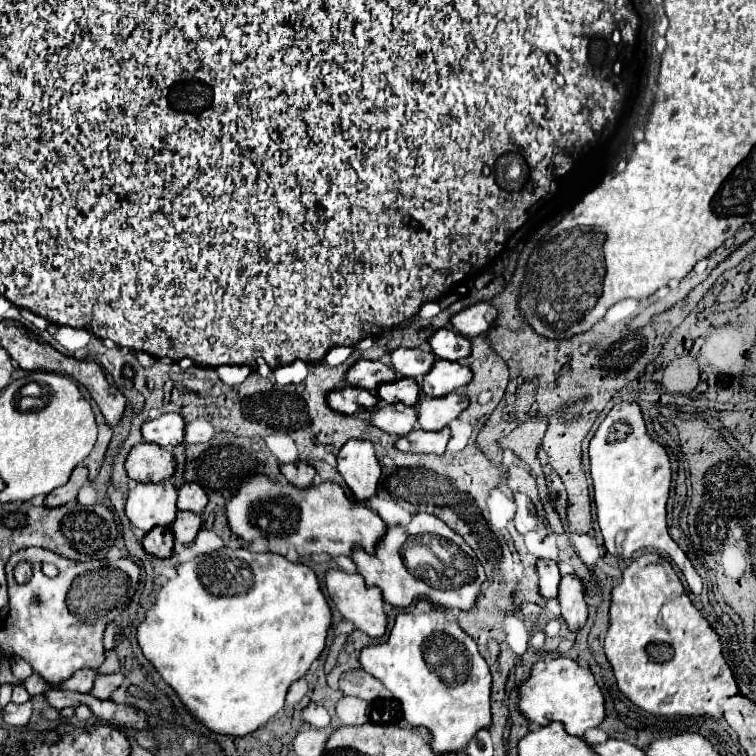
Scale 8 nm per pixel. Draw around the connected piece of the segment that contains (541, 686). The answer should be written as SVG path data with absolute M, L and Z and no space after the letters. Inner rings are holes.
M566 657L540 659L538 663L532 665L530 677L518 687L518 711L522 717L526 717L536 725L548 725L550 721L560 721L568 735L582 737L588 729L598 727L604 721L604 697L590 669L582 669L574 659L566 659Z

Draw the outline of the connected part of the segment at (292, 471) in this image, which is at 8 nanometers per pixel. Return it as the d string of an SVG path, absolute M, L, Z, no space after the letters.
M296 461L296 463L282 463L280 465L280 473L296 487L310 487L314 477L316 477L316 469L304 461Z

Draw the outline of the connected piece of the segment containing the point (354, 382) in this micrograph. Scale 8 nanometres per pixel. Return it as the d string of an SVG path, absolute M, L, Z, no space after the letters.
M360 359L346 371L346 381L352 387L360 387L360 389L366 389L372 393L378 389L380 383L394 381L394 379L396 379L396 373L392 371L392 367L388 367L380 361Z

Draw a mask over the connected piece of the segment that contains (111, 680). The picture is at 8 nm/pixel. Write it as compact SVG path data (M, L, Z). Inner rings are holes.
M120 673L114 675L98 675L94 681L94 687L88 691L88 695L98 697L98 699L110 699L112 691L116 691L122 685L124 677L120 677Z

